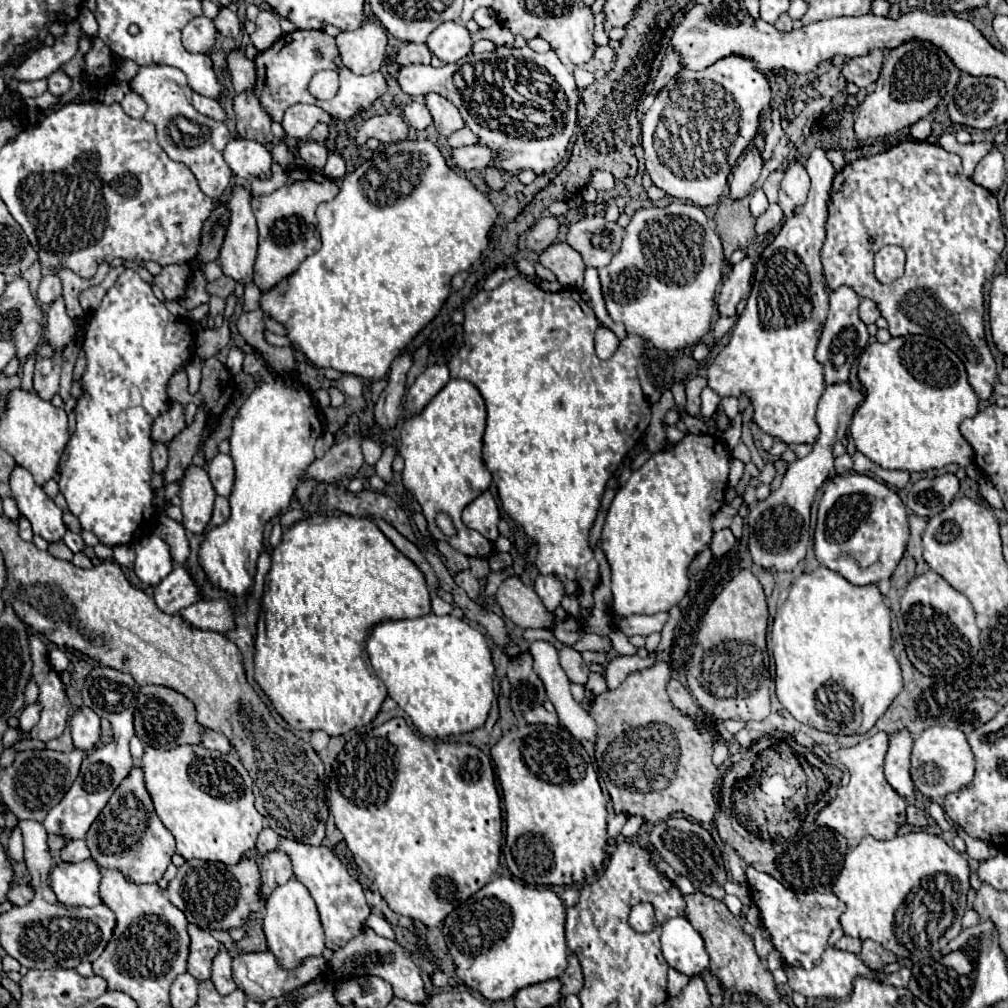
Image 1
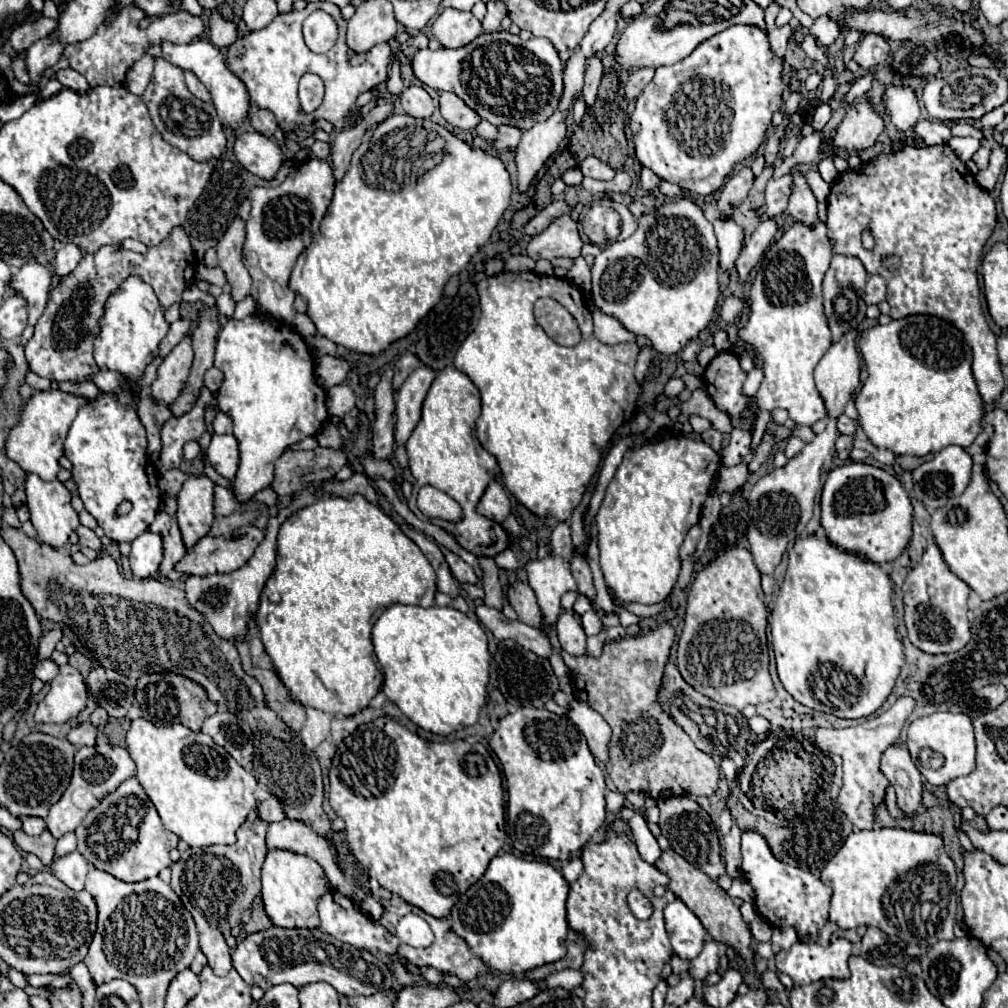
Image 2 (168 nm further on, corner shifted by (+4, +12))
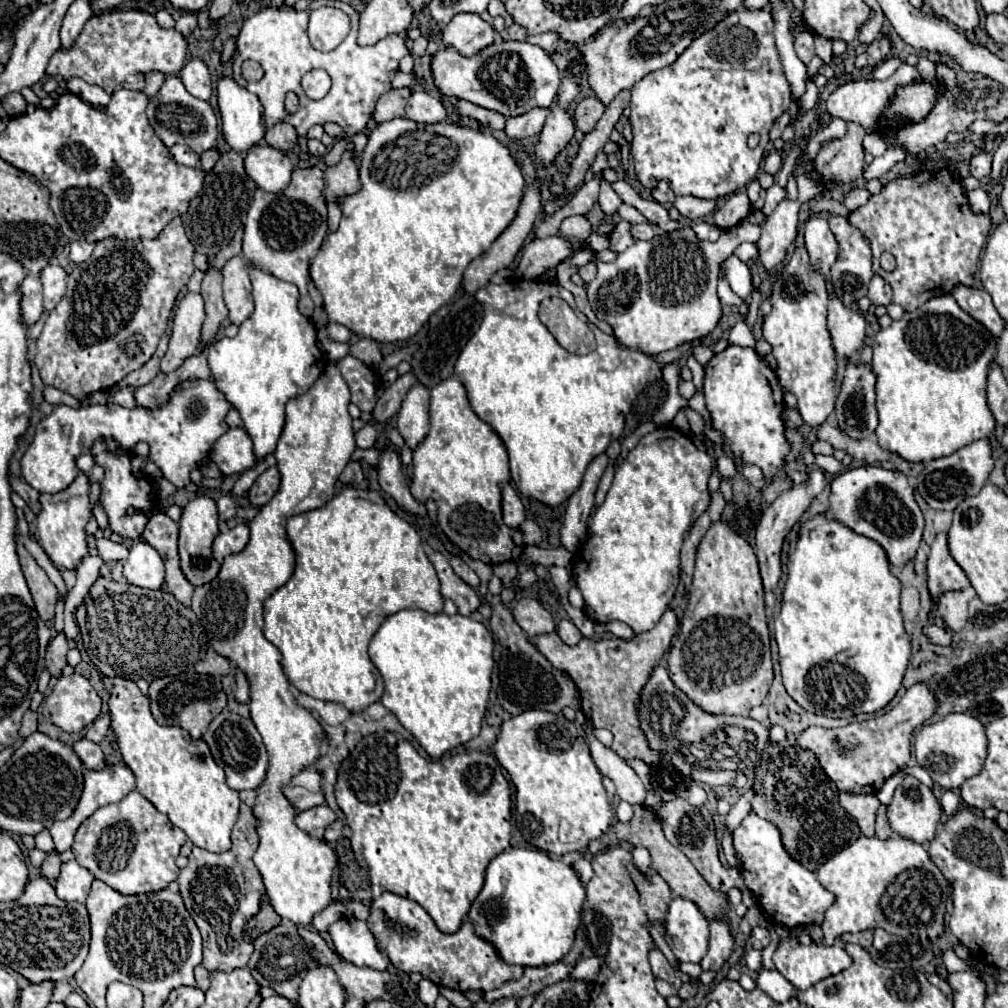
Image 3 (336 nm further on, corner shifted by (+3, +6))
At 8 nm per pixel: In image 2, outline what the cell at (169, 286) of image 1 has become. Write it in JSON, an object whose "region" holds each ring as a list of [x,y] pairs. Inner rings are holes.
{"region":[[[175,227],[167,239],[149,247],[147,253],[133,253],[121,245],[103,245],[95,253],[87,253],[77,269],[63,277],[51,291],[49,305],[35,325],[35,335],[25,345],[25,357],[29,369],[39,377],[63,383],[63,381],[91,381],[99,371],[93,359],[93,341],[99,335],[99,319],[105,315],[107,299],[117,287],[131,275],[149,283],[159,297],[163,309],[173,303],[181,303],[181,293],[195,277],[197,259],[189,245],[189,237],[183,227]]]}

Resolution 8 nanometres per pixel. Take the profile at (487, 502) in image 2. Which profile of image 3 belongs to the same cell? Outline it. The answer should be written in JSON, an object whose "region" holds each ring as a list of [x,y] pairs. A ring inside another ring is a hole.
{"region":[[[512,485],[502,487],[502,519],[508,527],[518,527],[524,517],[524,505]]]}

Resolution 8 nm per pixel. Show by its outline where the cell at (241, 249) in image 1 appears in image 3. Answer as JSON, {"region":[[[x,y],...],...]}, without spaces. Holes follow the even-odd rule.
{"region":[[[240,255],[228,259],[222,269],[222,275],[224,275],[224,303],[230,311],[230,321],[234,325],[240,325],[254,311],[252,285],[246,261]]]}

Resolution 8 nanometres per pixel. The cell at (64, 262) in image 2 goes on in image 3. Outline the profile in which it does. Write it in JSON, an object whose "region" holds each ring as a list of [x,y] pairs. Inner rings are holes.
{"region":[[[78,241],[78,243],[74,243],[74,245],[70,245],[70,255],[68,255],[68,259],[72,261],[72,263],[84,263],[90,255],[92,255],[92,249],[94,249],[94,245],[92,243],[86,243],[86,241]]]}

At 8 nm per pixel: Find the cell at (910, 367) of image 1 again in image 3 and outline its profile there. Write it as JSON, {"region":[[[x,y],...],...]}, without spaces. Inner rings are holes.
{"region":[[[952,295],[926,301],[914,313],[880,329],[872,337],[872,371],[876,375],[876,411],[878,445],[906,461],[926,461],[946,457],[964,445],[986,439],[994,433],[996,419],[986,405],[986,373],[996,351],[996,339],[968,313],[964,313]]]}

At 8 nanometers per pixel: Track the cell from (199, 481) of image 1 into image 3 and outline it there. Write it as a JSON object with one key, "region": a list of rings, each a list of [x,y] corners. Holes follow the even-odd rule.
{"region":[[[196,495],[192,501],[182,511],[180,519],[180,541],[178,541],[178,551],[180,551],[180,565],[186,575],[186,579],[198,587],[208,581],[212,581],[220,569],[216,559],[212,557],[212,541],[218,535],[218,511],[214,499],[208,495]]]}

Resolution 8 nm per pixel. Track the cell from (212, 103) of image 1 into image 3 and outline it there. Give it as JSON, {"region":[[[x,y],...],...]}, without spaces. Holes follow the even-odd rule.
{"region":[[[198,59],[188,61],[180,71],[180,79],[182,79],[184,87],[190,91],[190,95],[204,99],[204,101],[210,101],[212,79],[210,79],[210,73],[202,61],[198,61]]]}

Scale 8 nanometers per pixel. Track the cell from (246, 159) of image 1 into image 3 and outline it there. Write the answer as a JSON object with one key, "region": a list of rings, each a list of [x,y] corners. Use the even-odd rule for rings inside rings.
{"region":[[[258,143],[246,151],[244,167],[260,189],[272,193],[286,189],[290,183],[290,175],[294,171],[290,159],[282,151],[266,143]]]}

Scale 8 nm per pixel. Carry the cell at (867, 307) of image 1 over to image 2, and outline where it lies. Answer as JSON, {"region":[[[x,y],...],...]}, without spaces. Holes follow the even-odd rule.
{"region":[[[871,275],[869,281],[867,281],[867,287],[865,287],[865,303],[867,305],[877,305],[881,301],[885,301],[885,293],[887,293],[887,287],[885,287],[885,281],[881,275]]]}

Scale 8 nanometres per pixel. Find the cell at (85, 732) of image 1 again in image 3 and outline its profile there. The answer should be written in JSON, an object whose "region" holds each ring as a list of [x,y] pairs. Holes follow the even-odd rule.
{"region":[[[80,739],[74,743],[74,751],[86,767],[90,767],[90,769],[104,767],[104,755],[102,755],[102,749],[98,747],[98,743],[94,743],[90,739]]]}

